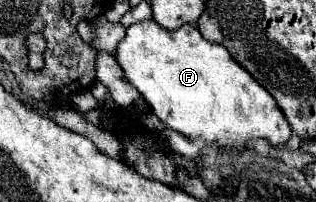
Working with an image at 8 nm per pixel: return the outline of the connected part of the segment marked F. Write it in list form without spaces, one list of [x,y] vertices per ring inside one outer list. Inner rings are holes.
[[[140,21],[126,29],[124,39],[116,47],[116,63],[124,71],[124,81],[138,89],[144,101],[150,105],[152,113],[168,127],[188,139],[200,139],[206,145],[216,145],[220,149],[246,149],[248,139],[264,137],[270,145],[282,145],[290,139],[290,123],[280,111],[276,99],[260,85],[232,55],[228,49],[206,41],[196,25],[184,25],[176,31],[166,31],[158,27],[156,21]]]

